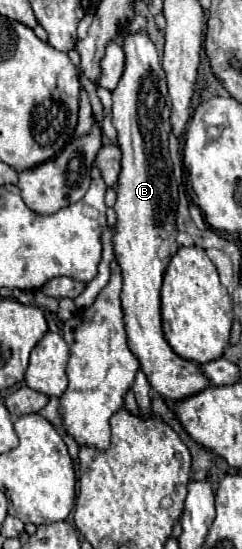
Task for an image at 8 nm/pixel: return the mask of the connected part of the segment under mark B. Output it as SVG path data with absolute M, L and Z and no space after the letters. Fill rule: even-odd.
M143 31L123 33L123 51L125 51L125 69L119 79L119 85L113 91L113 125L119 133L117 143L123 153L121 173L119 173L119 183L117 183L117 203L115 203L117 225L115 225L115 235L113 235L113 253L123 273L123 291L121 291L123 321L125 321L125 331L129 339L129 349L139 359L141 369L147 375L151 387L159 391L163 399L179 401L183 397L189 397L209 387L209 381L203 377L203 371L199 369L197 363L179 357L171 349L161 327L161 283L163 283L167 263L171 261L173 251L177 247L175 217L177 217L177 205L179 205L177 183L173 177L171 157L167 149L169 129L167 125L163 125L163 119L161 119L161 111L165 107L167 85L165 85L165 73L161 69L157 49L147 33Z

